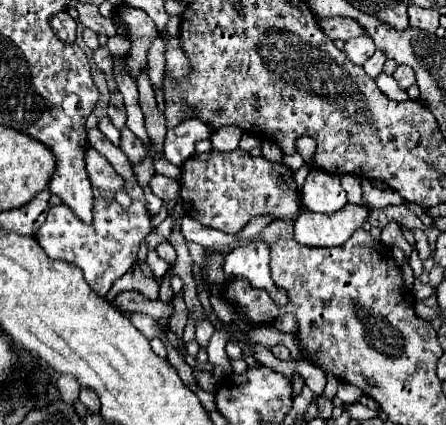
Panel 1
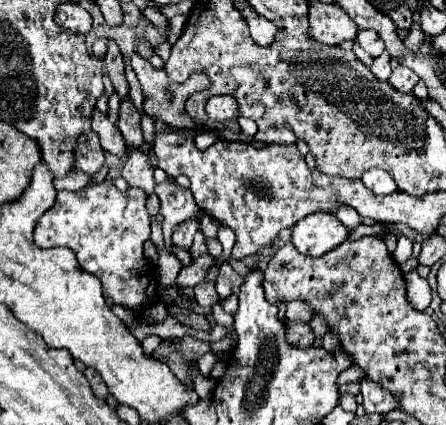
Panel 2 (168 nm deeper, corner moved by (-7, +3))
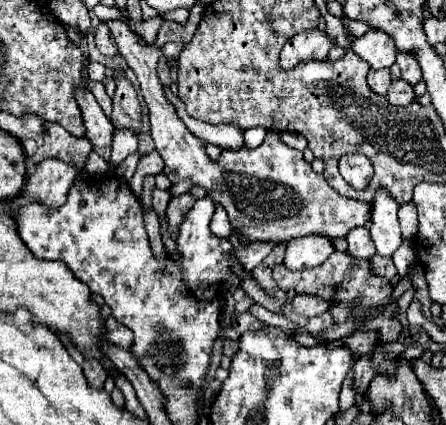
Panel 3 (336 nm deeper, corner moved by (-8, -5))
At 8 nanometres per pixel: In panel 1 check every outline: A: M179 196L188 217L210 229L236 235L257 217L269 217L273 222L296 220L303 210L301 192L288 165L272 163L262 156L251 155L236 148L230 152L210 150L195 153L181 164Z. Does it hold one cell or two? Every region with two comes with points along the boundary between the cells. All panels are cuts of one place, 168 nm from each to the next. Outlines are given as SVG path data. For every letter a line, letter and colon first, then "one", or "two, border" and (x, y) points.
A: one

